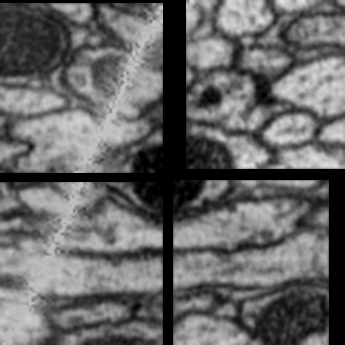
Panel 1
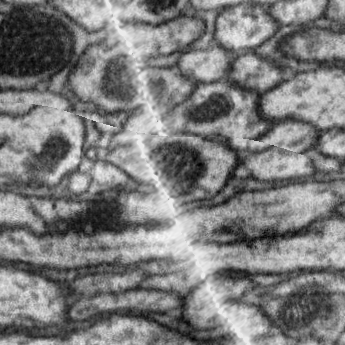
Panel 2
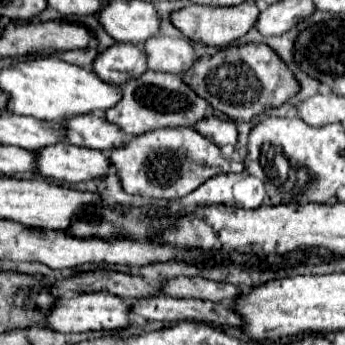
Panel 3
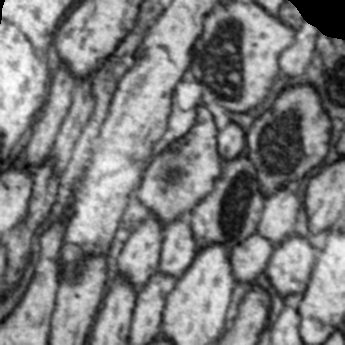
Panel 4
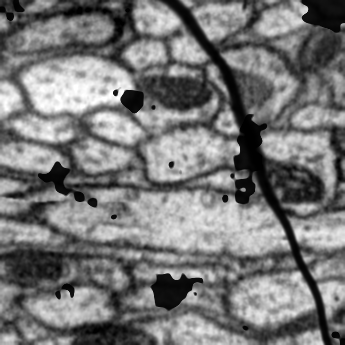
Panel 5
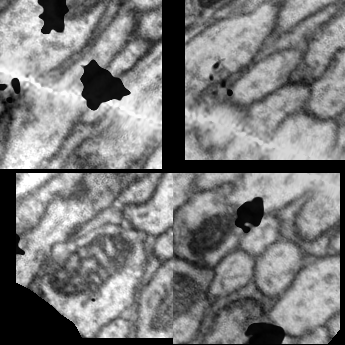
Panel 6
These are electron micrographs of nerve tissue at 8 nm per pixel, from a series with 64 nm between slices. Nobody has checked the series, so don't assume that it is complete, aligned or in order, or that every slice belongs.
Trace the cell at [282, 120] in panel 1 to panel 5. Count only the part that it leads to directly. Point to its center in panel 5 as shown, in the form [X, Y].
[115, 126]

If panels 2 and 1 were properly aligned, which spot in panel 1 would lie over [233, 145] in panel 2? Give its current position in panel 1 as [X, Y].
[253, 144]

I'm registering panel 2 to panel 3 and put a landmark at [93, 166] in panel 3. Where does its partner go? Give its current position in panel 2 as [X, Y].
[241, 169]

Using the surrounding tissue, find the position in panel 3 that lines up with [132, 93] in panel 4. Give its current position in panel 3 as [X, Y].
[227, 243]

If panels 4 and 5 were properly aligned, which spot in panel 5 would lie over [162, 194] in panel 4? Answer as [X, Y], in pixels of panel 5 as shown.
[150, 160]

